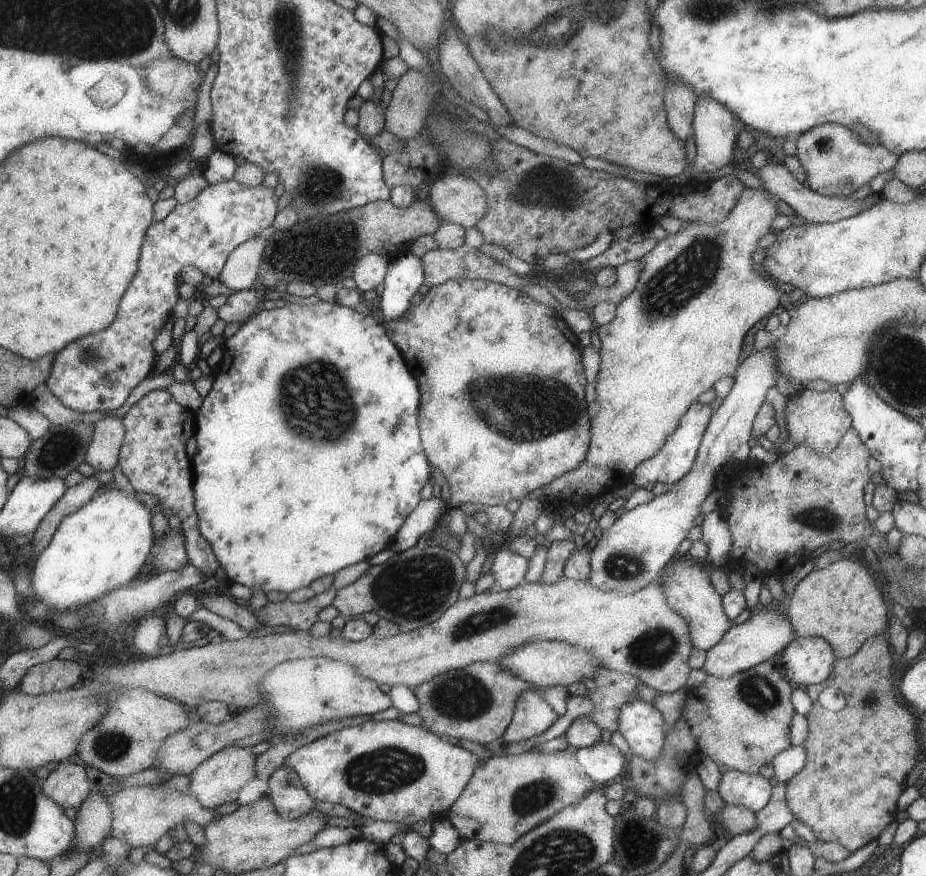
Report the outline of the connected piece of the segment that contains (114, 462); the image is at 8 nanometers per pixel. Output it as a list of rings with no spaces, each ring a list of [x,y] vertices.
[[[96,415],[96,434],[88,446],[88,463],[98,472],[108,472],[120,465],[124,446],[124,419]]]

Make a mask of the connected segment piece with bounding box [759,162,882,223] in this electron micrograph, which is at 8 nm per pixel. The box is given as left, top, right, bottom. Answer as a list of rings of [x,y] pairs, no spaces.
[[[768,162],[766,166],[762,166],[760,169],[760,182],[762,182],[762,188],[768,190],[772,195],[776,195],[780,200],[784,200],[786,204],[792,207],[796,214],[800,216],[804,222],[816,222],[816,223],[830,223],[836,222],[842,219],[846,219],[851,216],[856,216],[876,206],[881,201],[880,194],[870,194],[875,197],[874,201],[866,198],[854,200],[854,198],[846,197],[827,197],[810,190],[808,185],[805,185],[802,181],[794,178],[792,173],[786,168],[785,164],[774,164],[774,162]]]

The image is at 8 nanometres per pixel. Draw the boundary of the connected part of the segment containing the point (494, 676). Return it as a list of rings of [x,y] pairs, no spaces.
[[[474,662],[464,668],[448,670],[436,678],[423,682],[414,689],[420,702],[418,714],[422,717],[422,728],[446,739],[470,740],[481,745],[498,740],[508,728],[514,716],[516,698],[524,690],[544,694],[546,687],[538,688],[522,678],[516,678],[500,662]]]

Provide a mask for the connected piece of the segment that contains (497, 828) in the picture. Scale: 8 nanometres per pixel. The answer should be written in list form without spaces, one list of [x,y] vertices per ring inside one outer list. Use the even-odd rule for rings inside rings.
[[[568,750],[540,754],[523,752],[492,756],[476,767],[475,774],[446,814],[461,840],[477,838],[498,844],[514,844],[523,834],[540,826],[556,812],[582,802],[595,786],[585,775],[576,756]]]

